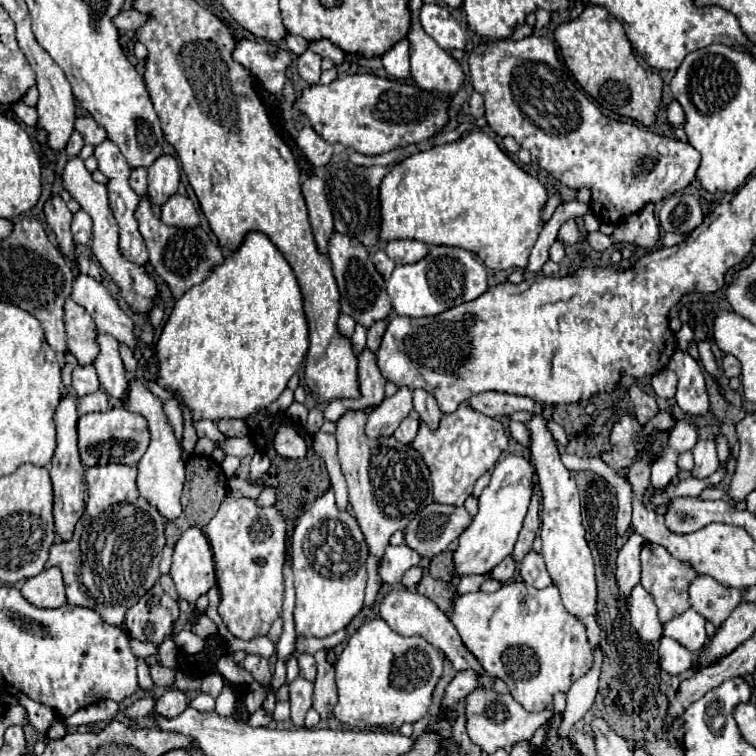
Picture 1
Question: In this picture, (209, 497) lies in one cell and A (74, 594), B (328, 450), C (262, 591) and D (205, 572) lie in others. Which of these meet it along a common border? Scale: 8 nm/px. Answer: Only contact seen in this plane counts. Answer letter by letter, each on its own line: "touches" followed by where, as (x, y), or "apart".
A: touches (164, 531)
B: apart
C: touches (216, 512)
D: touches (186, 530)

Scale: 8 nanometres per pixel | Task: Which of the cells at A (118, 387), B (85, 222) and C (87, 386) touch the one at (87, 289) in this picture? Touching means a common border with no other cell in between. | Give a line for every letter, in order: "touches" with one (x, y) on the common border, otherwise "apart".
A: touches (109, 334)
B: apart
C: apart

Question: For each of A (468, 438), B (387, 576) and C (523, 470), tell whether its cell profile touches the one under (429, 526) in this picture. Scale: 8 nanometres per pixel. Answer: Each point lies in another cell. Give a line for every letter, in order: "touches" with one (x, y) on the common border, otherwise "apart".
A: touches (449, 504)
B: touches (415, 551)
C: touches (463, 531)

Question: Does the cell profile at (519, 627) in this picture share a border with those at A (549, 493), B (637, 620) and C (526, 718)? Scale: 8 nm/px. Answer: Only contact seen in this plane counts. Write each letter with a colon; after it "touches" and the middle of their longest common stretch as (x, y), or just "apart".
A: touches (573, 616)
B: apart
C: touches (523, 706)

